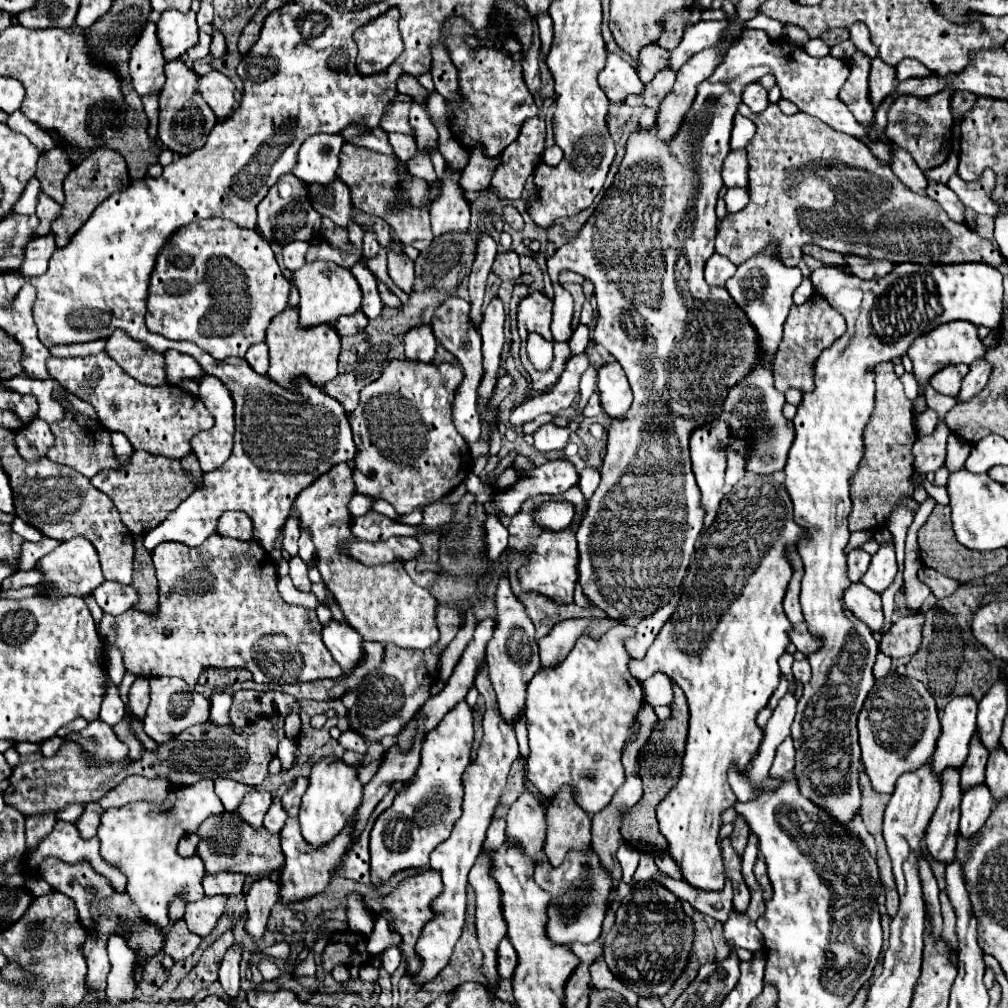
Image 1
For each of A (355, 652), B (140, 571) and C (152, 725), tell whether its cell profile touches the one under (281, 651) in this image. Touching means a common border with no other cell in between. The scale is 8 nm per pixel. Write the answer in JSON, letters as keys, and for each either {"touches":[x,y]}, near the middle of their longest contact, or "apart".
{"A":{"touches":[329,651]},"B":{"touches":[158,589]},"C":{"touches":[173,676]}}

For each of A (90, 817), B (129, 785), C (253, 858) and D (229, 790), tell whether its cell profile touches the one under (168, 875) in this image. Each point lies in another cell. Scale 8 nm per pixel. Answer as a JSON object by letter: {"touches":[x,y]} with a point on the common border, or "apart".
{"A":{"touches":[99,824]},"B":{"touches":[141,801]},"C":{"touches":[207,819]},"D":{"touches":[218,796]}}

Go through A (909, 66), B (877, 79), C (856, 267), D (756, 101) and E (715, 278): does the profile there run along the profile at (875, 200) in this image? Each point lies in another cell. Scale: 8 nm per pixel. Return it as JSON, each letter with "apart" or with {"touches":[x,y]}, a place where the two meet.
{"A":"apart","B":"apart","C":{"touches":[870,259]},"D":{"touches":[752,110]},"E":{"touches":[727,258]}}

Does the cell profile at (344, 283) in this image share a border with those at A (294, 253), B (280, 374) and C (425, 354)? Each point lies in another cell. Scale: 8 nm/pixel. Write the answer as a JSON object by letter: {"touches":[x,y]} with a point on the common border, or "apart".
{"A":{"touches":[299,267]},"B":{"touches":[308,327]},"C":"apart"}

